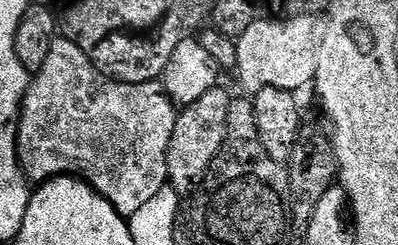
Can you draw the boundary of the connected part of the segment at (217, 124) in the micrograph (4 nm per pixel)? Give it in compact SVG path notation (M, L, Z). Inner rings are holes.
M220 89L208 90L200 100L183 107L177 113L176 127L168 149L167 185L181 196L191 194L200 185L201 178L211 168L211 162L216 154L225 149L230 129L228 113L232 110L232 102L228 99L227 92Z

